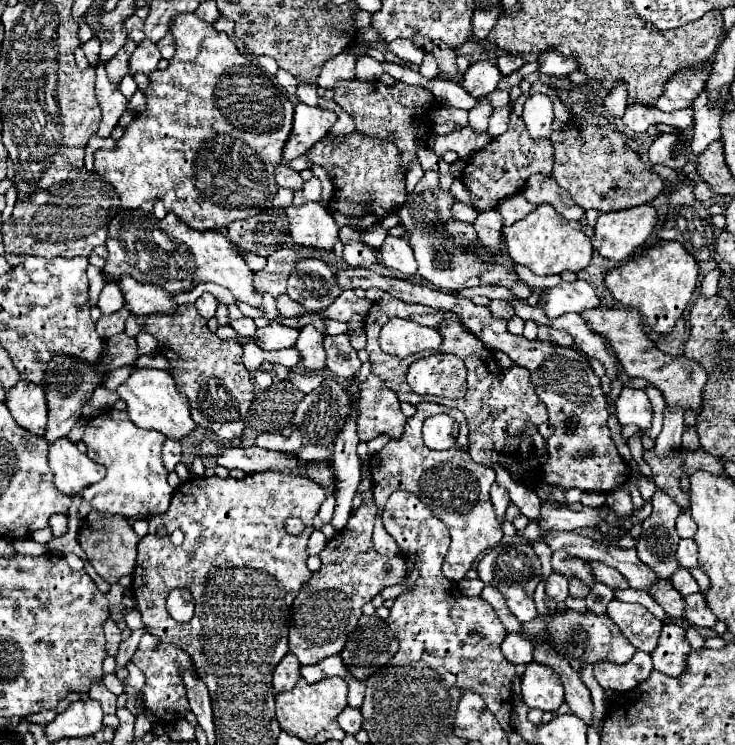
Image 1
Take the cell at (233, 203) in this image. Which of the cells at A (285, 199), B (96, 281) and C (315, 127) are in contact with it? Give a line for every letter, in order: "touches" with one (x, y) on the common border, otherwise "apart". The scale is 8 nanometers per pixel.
A: touches (273, 197)
B: apart
C: touches (289, 135)

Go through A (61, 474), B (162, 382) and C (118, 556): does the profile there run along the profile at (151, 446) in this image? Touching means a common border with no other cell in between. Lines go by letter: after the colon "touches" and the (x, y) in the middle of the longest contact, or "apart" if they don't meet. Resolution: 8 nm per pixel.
A: touches (98, 480)
B: touches (144, 428)
C: touches (112, 513)

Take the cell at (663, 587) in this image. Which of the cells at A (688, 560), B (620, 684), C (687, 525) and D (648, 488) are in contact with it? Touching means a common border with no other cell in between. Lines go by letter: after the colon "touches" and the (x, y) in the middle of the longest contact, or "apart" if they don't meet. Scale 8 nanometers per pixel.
A: apart
B: apart
C: apart
D: apart

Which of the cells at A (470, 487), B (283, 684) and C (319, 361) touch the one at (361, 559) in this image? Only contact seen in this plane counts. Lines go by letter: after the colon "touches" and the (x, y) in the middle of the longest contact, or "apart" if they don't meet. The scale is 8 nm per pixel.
A: touches (372, 538)
B: touches (295, 658)
C: apart

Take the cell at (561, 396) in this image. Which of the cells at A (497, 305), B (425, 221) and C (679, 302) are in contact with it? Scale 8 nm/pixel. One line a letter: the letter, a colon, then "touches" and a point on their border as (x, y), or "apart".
A: touches (492, 316)
B: touches (439, 288)
C: apart

